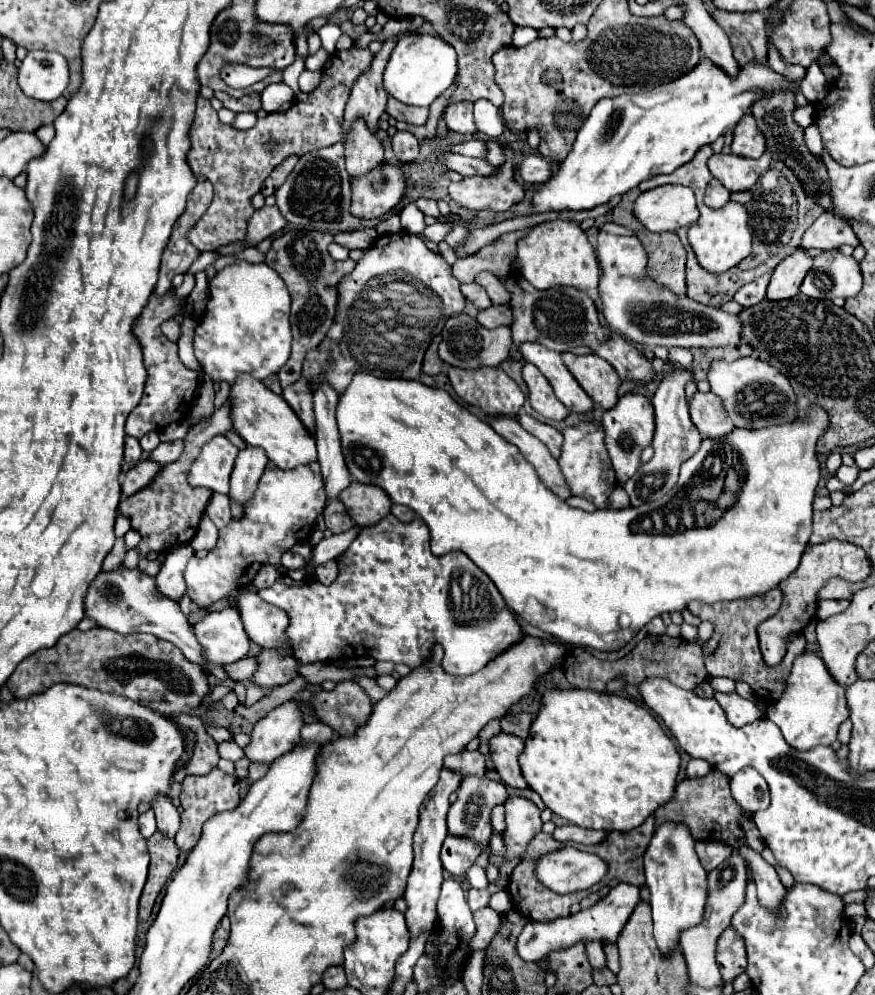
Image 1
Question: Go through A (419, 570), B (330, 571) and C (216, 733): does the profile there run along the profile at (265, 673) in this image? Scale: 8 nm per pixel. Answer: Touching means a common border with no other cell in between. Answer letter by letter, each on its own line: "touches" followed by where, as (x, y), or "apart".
A: touches (295, 657)
B: apart
C: apart

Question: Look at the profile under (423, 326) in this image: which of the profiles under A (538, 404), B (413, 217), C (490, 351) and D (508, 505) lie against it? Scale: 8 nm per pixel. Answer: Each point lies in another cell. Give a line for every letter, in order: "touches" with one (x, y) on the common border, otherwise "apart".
A: apart
B: touches (408, 232)
C: touches (448, 319)
D: touches (377, 376)

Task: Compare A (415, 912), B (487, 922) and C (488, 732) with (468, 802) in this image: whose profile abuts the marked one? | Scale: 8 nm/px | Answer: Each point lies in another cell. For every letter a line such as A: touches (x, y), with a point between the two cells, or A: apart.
A: touches (446, 819)
B: apart
C: apart

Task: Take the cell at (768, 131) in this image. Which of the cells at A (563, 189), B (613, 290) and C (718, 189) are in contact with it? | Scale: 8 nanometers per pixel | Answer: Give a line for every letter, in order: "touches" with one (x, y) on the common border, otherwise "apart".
A: touches (771, 94)
B: apart
C: apart

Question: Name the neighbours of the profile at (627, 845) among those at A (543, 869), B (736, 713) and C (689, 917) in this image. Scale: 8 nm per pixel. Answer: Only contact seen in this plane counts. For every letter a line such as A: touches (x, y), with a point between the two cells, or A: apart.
A: touches (606, 863)
B: apart
C: touches (643, 856)

